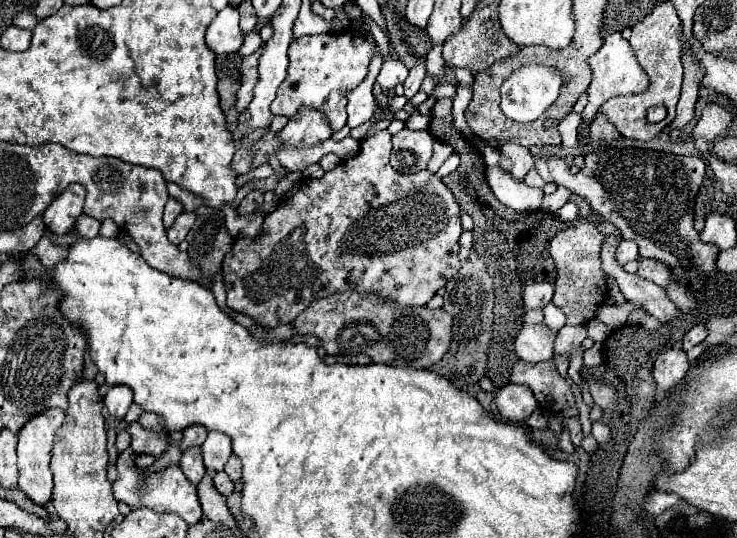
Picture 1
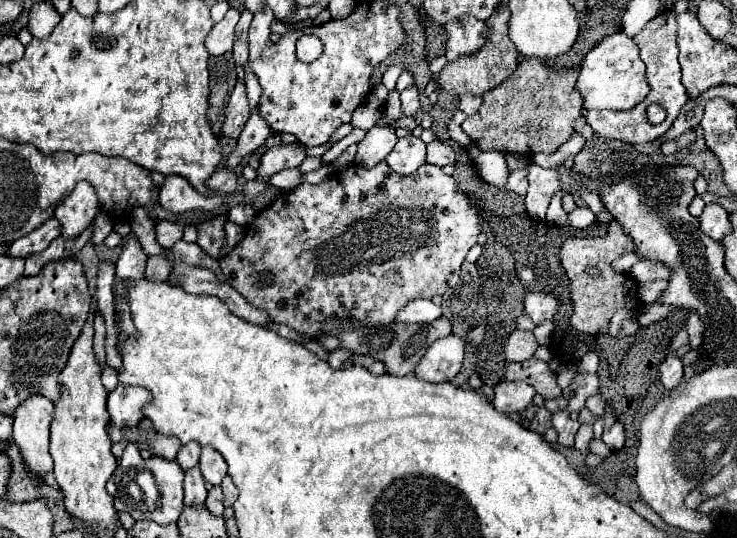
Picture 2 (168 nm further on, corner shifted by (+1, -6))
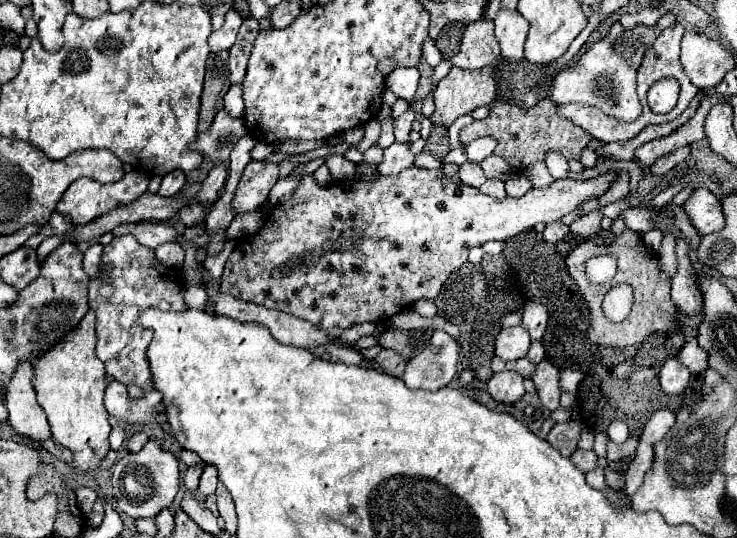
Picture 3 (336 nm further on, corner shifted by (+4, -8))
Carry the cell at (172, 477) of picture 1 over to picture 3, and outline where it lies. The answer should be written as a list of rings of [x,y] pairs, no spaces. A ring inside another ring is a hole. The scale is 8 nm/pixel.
[[[150,438],[140,452],[128,454],[126,458],[124,458],[124,464],[122,464],[122,460],[116,462],[114,472],[112,472],[116,506],[132,518],[156,516],[162,508],[168,508],[172,504],[172,500],[178,492],[178,484],[180,484],[178,460],[174,458],[174,454],[162,450],[154,438]]]

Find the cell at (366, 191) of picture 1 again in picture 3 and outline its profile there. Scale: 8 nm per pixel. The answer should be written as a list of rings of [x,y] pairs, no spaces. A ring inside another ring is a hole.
[[[416,166],[398,176],[380,176],[374,184],[352,178],[320,186],[310,174],[302,178],[288,202],[276,206],[276,212],[266,216],[268,220],[258,234],[238,240],[226,260],[220,292],[294,314],[332,336],[340,336],[352,324],[386,322],[420,298],[434,300],[446,278],[468,260],[472,246],[512,238],[538,222],[556,222],[584,202],[606,194],[618,178],[618,170],[588,180],[566,178],[546,188],[532,188],[524,198],[498,200],[482,194],[478,188],[452,182],[442,170],[422,170]]]

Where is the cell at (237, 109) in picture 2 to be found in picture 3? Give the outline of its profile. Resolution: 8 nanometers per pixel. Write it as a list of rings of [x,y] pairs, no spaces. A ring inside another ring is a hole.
[[[220,110],[212,126],[206,132],[198,134],[194,150],[200,152],[204,158],[212,160],[214,164],[224,164],[228,162],[234,144],[246,134],[248,130],[242,118],[232,118],[224,110]]]

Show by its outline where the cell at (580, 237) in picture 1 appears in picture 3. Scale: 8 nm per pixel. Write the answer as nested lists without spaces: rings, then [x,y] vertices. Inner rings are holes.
[[[626,230],[620,238],[616,238],[610,245],[598,245],[590,240],[578,244],[570,256],[566,258],[566,266],[570,270],[570,276],[576,280],[582,296],[586,298],[586,302],[590,304],[590,330],[588,330],[588,340],[596,342],[596,344],[606,344],[606,346],[612,346],[612,348],[626,348],[626,346],[634,346],[634,344],[640,344],[644,342],[650,334],[656,334],[656,332],[674,332],[678,330],[678,314],[680,310],[676,310],[676,306],[672,304],[672,298],[670,298],[670,280],[662,276],[662,268],[660,268],[660,262],[658,262],[658,256],[652,254],[644,244],[642,244],[642,238],[638,232],[634,230]],[[600,254],[610,254],[618,260],[618,270],[616,270],[616,276],[606,282],[606,284],[592,284],[588,282],[586,278],[586,272],[584,272],[584,264],[594,258],[594,256],[600,256]],[[620,282],[626,282],[634,288],[634,306],[632,306],[632,312],[626,320],[614,324],[610,320],[604,318],[604,312],[602,312],[602,300],[606,296],[606,292],[614,286],[614,284],[620,284]]]

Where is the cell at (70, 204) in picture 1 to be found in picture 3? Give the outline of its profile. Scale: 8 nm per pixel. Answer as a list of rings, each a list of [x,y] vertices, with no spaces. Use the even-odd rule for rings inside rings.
[[[132,170],[132,172],[124,174],[118,182],[112,182],[112,184],[100,184],[90,178],[78,178],[76,182],[72,182],[72,186],[60,198],[56,212],[70,216],[76,226],[88,224],[88,222],[104,216],[104,212],[114,210],[114,206],[124,206],[124,204],[134,202],[138,196],[142,196],[146,192],[146,188],[148,188],[148,174],[142,170]]]

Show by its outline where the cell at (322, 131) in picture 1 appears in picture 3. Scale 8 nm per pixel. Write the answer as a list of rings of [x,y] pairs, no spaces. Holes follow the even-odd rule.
[[[250,162],[238,182],[236,194],[232,198],[234,214],[256,212],[270,194],[270,188],[280,178],[278,164],[274,162]]]

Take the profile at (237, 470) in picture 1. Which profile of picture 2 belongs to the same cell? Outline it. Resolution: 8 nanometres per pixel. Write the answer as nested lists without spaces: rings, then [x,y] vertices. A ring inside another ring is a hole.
[[[225,476],[223,482],[221,482],[221,488],[223,488],[223,498],[225,498],[225,506],[231,506],[235,500],[237,500],[237,488],[231,480],[231,476]]]

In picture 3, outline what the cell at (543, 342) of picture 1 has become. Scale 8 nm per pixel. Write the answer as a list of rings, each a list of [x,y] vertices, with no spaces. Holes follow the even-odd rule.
[[[522,326],[502,328],[500,334],[496,336],[496,344],[494,344],[494,352],[502,360],[522,358],[522,356],[526,356],[528,348],[530,348],[530,334]]]

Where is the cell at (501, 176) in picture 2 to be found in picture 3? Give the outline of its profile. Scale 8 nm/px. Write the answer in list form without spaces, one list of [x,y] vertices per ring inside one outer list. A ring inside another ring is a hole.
[[[476,138],[470,144],[464,144],[462,148],[464,148],[470,162],[480,162],[492,154],[494,146],[496,146],[494,138]]]

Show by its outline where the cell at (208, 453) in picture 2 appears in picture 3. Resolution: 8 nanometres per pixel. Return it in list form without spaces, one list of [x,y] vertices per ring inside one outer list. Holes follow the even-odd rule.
[[[206,466],[204,472],[202,472],[202,478],[200,478],[198,494],[200,494],[202,498],[208,498],[208,496],[216,490],[216,484],[218,484],[218,470],[212,468],[212,466]]]

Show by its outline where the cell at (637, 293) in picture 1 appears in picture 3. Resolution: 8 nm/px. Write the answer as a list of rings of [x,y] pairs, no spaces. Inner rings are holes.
[[[692,338],[678,354],[680,362],[690,368],[692,374],[704,374],[708,370],[708,354],[698,346],[696,338]]]

